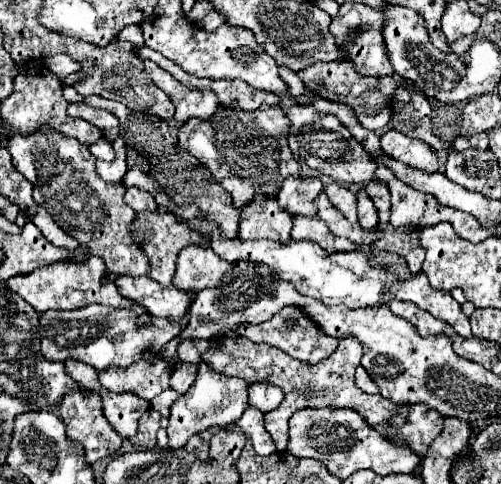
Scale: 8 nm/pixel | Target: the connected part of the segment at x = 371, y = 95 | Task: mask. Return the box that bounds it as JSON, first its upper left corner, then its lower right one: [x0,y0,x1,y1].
[298,60,408,132]

